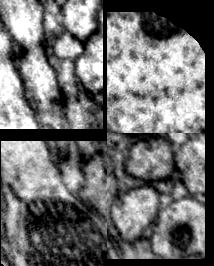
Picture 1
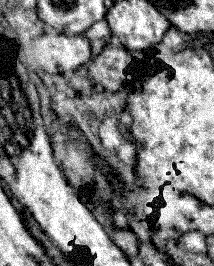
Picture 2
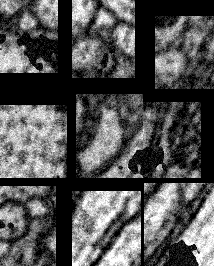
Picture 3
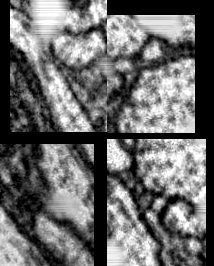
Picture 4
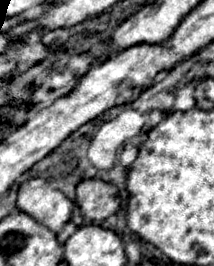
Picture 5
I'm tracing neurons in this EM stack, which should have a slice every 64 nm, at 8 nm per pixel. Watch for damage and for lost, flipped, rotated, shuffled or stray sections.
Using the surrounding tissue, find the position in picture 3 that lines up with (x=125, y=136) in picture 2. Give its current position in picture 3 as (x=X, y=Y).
(x=93, y=141)

